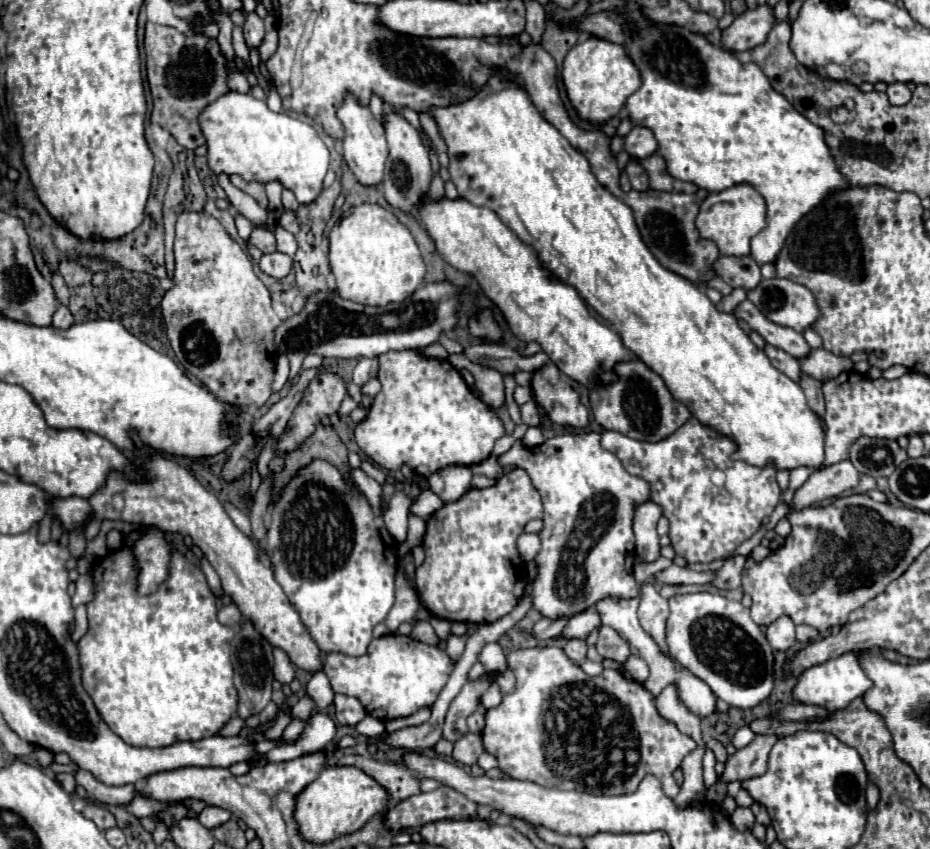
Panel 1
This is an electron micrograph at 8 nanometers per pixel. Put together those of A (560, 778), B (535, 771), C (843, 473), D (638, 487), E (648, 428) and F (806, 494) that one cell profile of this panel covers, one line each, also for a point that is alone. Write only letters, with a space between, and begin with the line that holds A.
A B
C F
D
E

